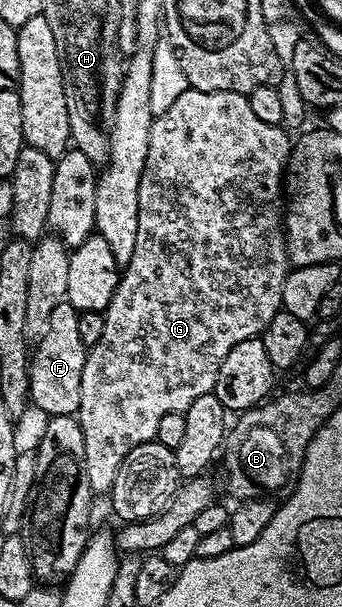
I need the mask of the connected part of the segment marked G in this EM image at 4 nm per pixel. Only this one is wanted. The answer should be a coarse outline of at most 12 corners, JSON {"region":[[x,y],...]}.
{"region":[[189,89],[84,355],[93,495],[216,389],[290,269],[293,139]]}

